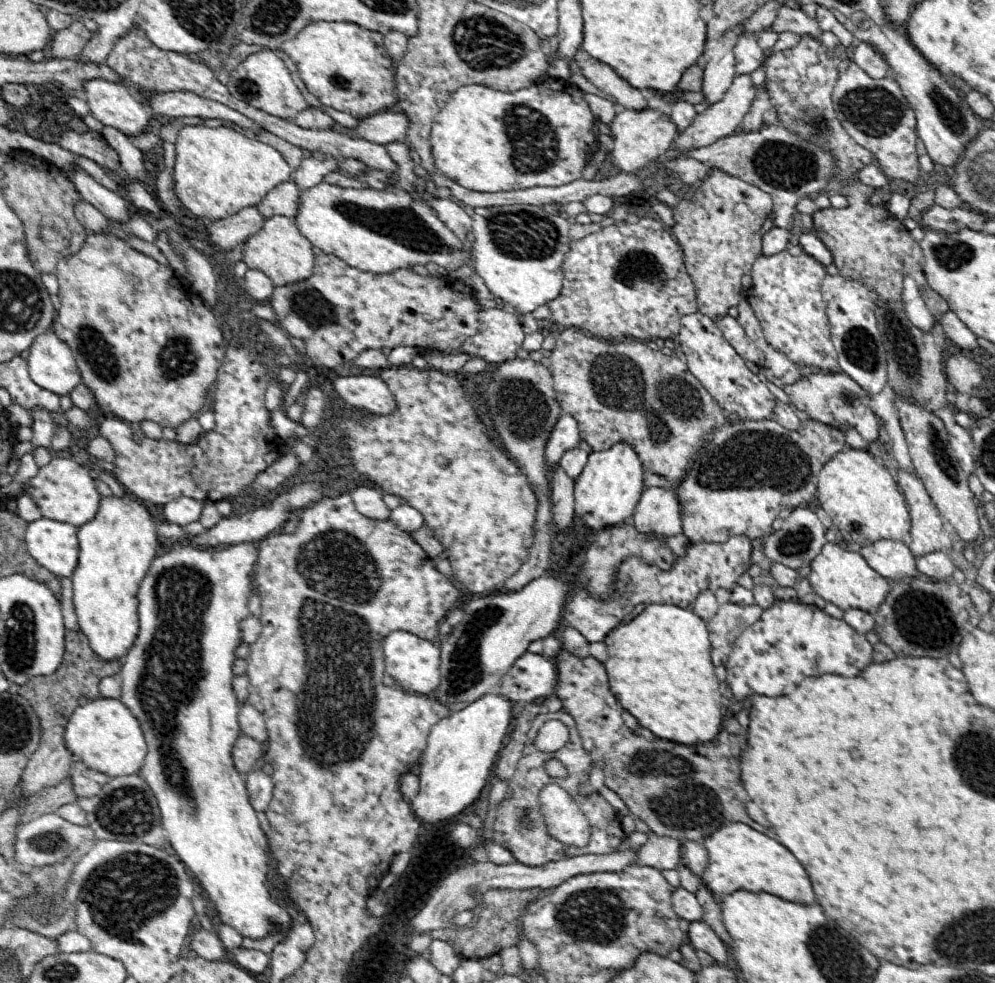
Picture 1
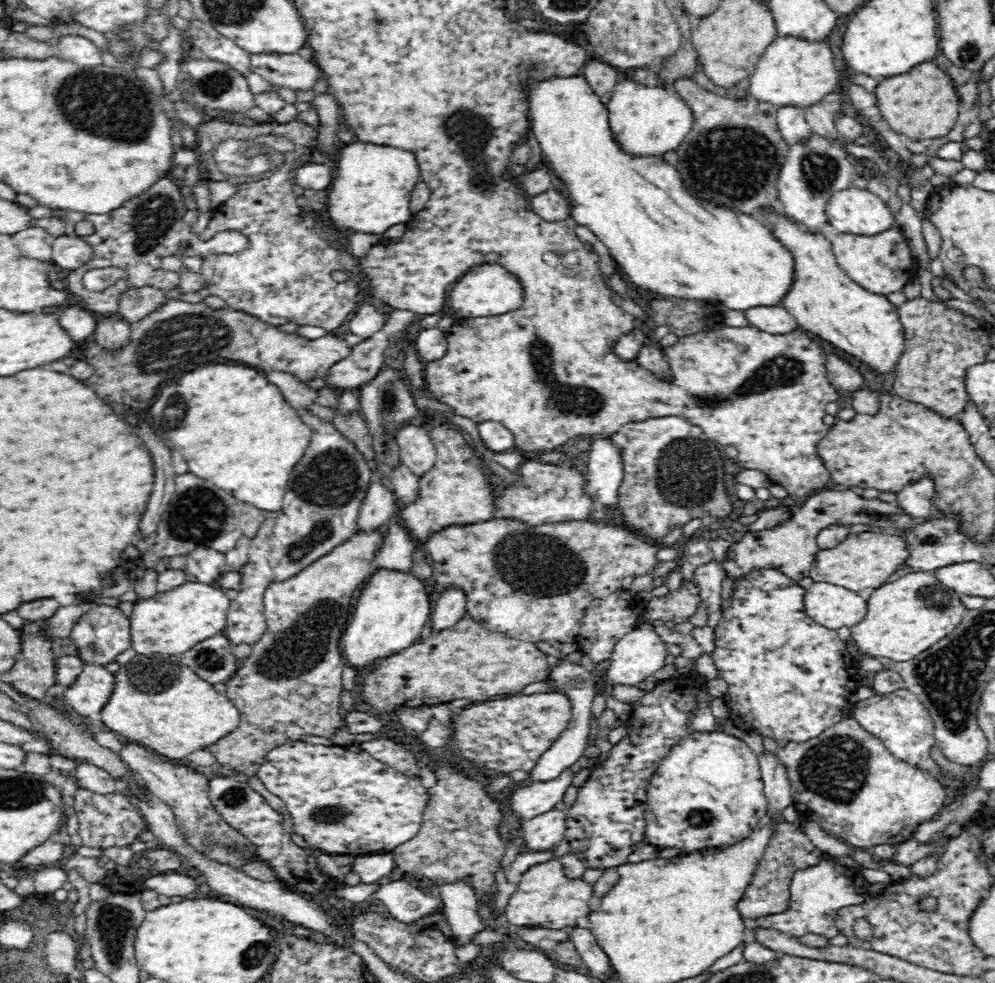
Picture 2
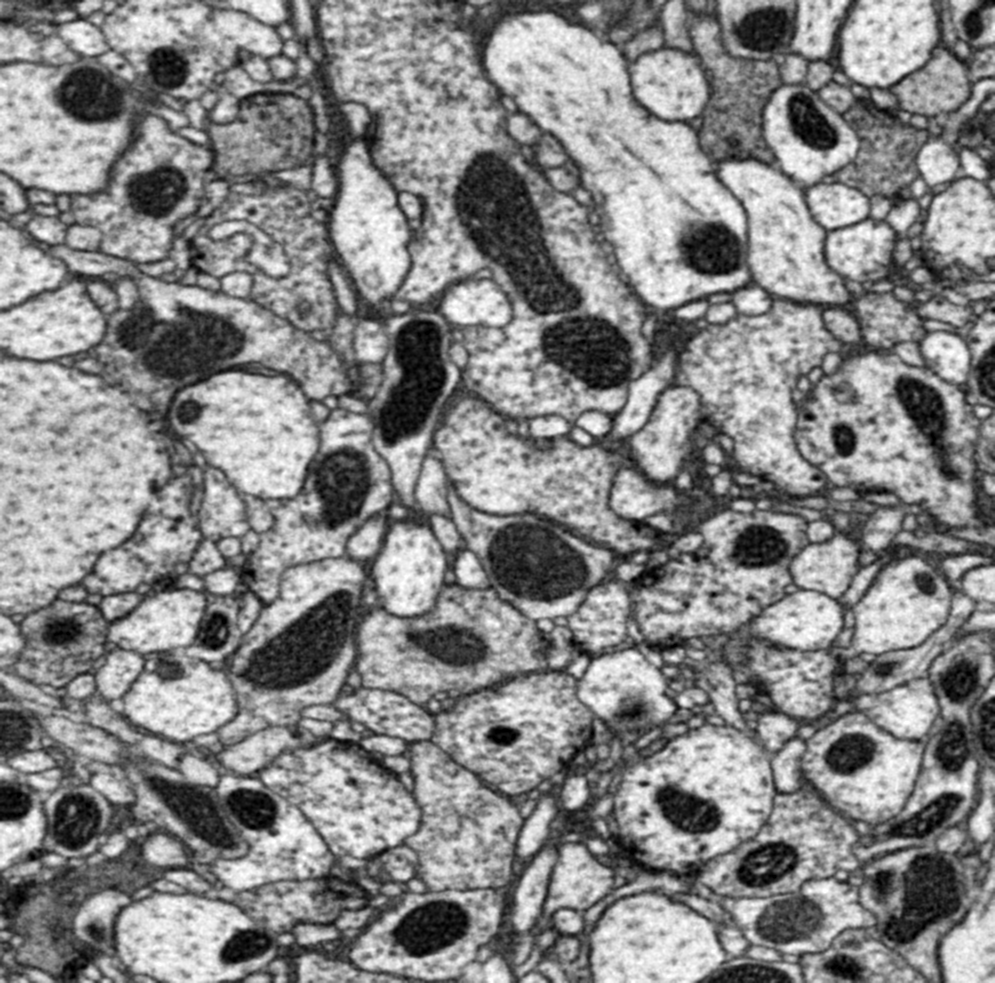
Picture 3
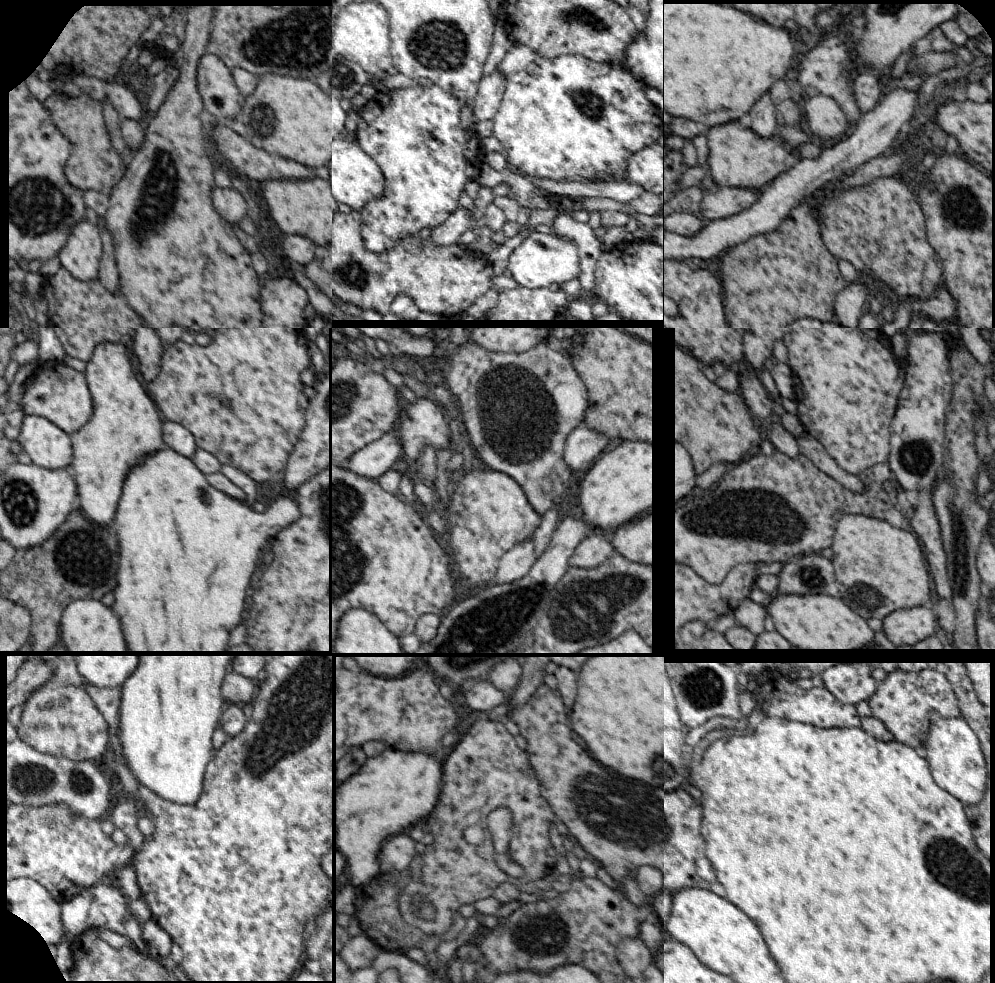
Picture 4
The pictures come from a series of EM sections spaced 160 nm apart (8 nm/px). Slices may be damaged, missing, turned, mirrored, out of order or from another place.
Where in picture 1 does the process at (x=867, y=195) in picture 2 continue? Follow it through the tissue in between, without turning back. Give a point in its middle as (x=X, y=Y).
(x=53, y=544)

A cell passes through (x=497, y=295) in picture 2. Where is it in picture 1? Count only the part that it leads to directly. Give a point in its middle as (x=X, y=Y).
(x=414, y=661)

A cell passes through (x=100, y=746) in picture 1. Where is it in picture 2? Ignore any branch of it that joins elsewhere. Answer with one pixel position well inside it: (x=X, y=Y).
(x=643, y=121)

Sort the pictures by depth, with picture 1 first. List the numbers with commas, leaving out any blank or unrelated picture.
1, 3, 4, 2

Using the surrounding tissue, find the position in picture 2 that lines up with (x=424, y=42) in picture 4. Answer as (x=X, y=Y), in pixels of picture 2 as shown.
(x=851, y=751)

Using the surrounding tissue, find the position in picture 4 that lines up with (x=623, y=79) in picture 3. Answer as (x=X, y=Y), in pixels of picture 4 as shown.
(x=119, y=687)

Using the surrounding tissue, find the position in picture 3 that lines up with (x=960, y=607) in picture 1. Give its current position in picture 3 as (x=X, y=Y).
(x=42, y=667)

